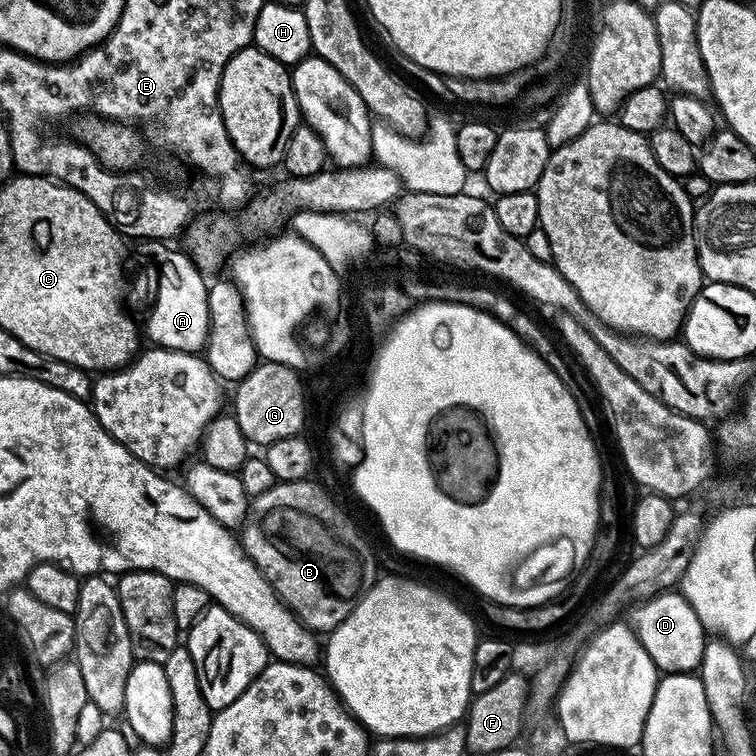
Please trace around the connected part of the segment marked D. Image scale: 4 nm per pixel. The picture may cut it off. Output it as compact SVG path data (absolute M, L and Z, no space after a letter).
M679 591L659 592L648 600L639 601L632 610L630 627L638 642L642 642L646 654L650 654L656 669L664 674L695 673L699 669L706 643L706 629Z

